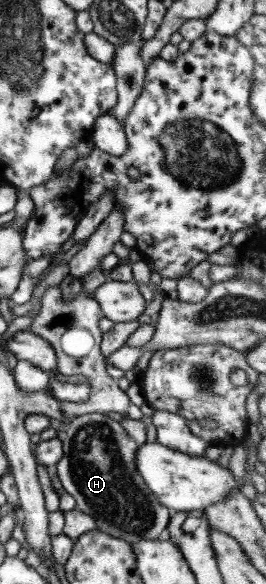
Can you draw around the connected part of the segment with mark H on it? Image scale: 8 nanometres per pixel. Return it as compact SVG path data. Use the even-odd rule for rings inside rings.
M102 413L77 415L64 425L60 442L62 457L52 471L57 475L61 488L74 498L75 507L93 518L97 531L129 544L143 538L164 536L170 518L168 509L157 502L139 476L136 468L137 444L119 421Z

